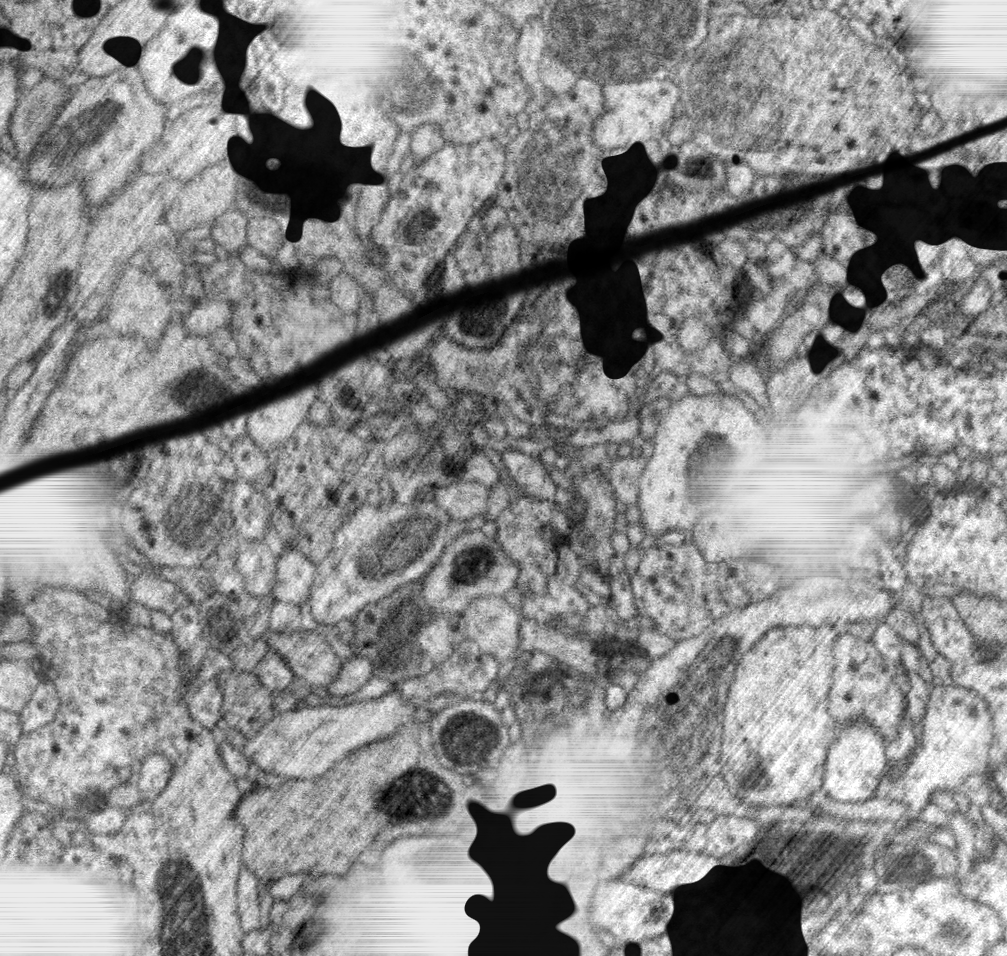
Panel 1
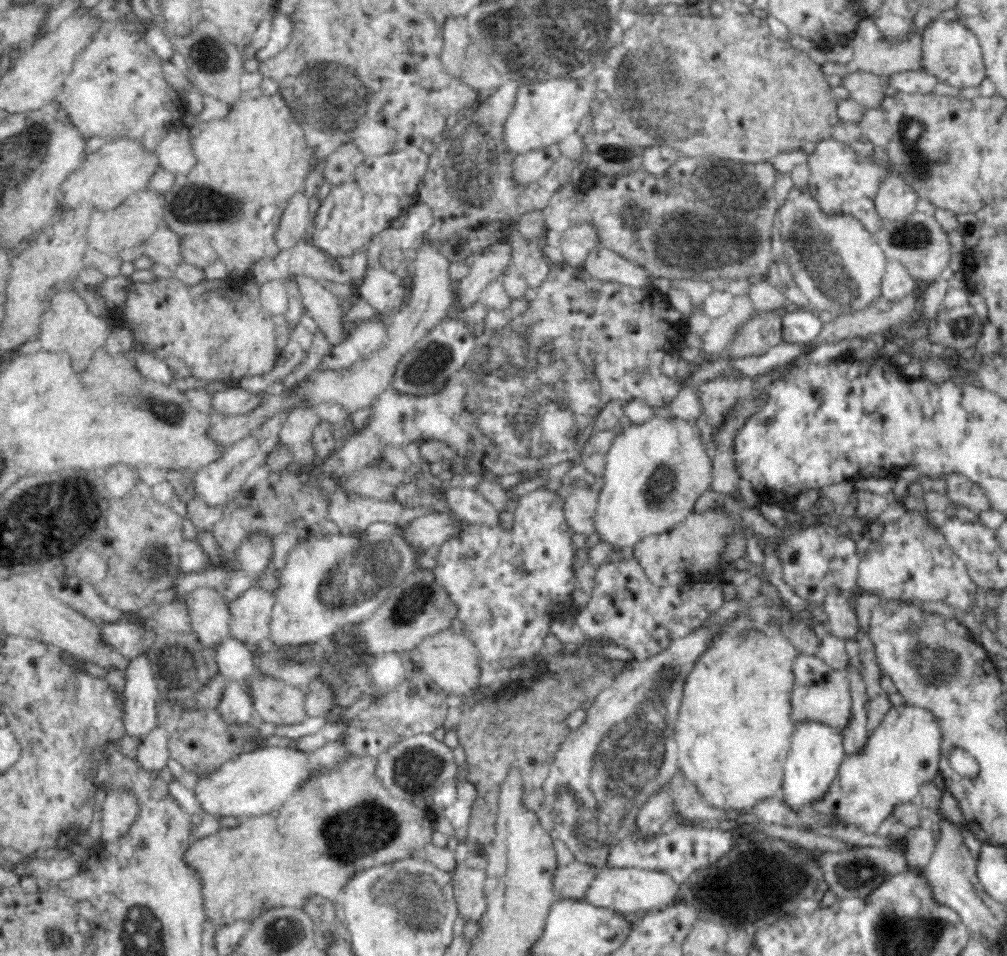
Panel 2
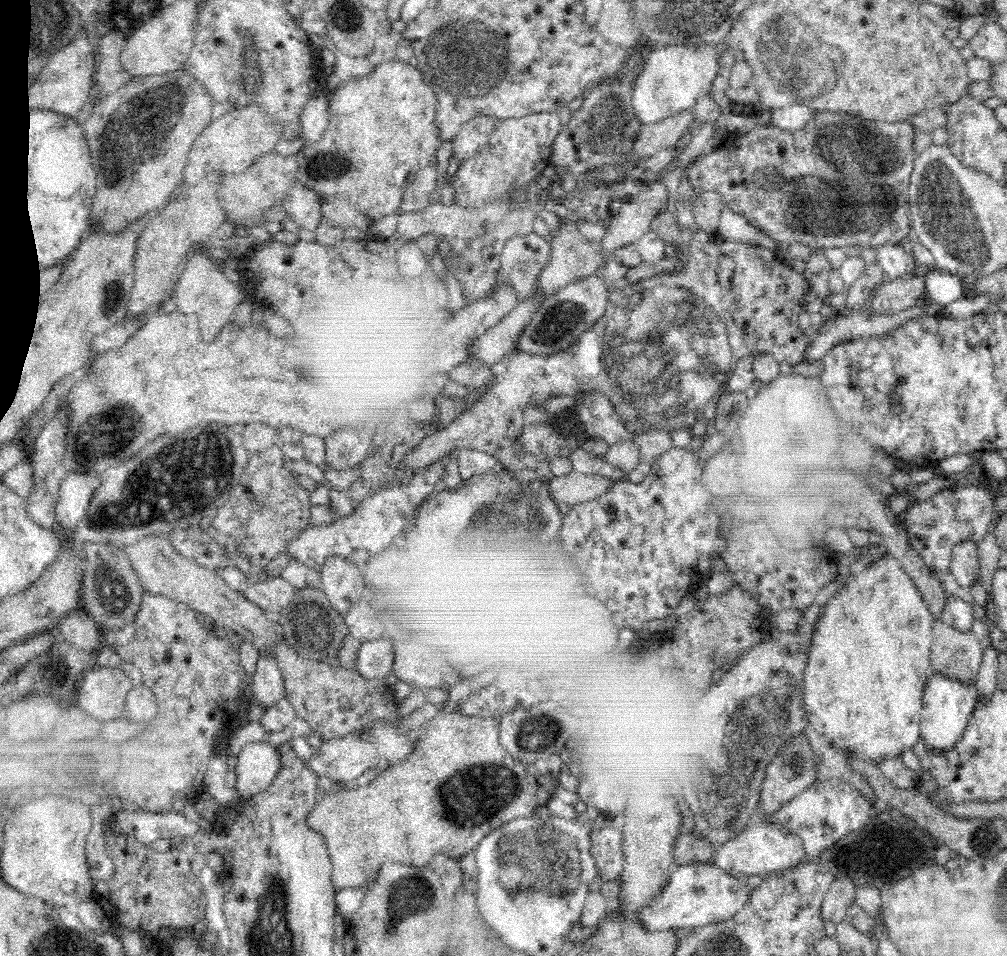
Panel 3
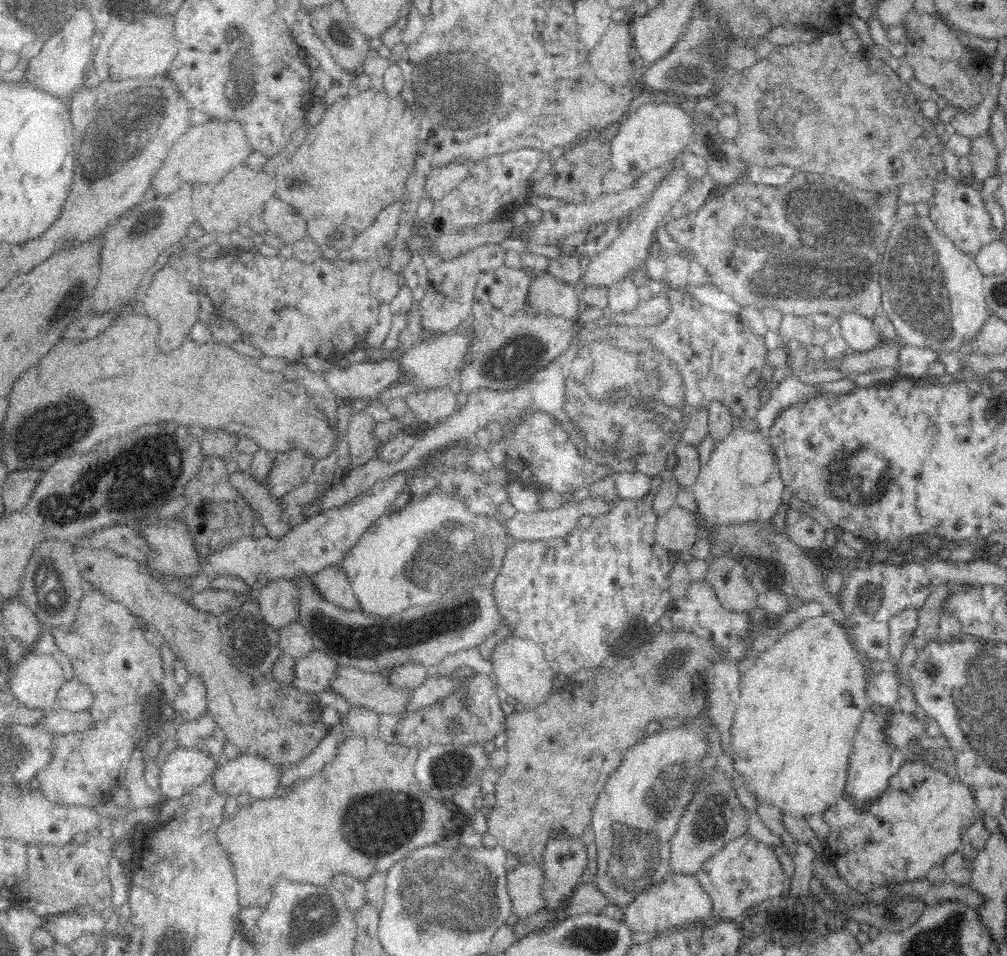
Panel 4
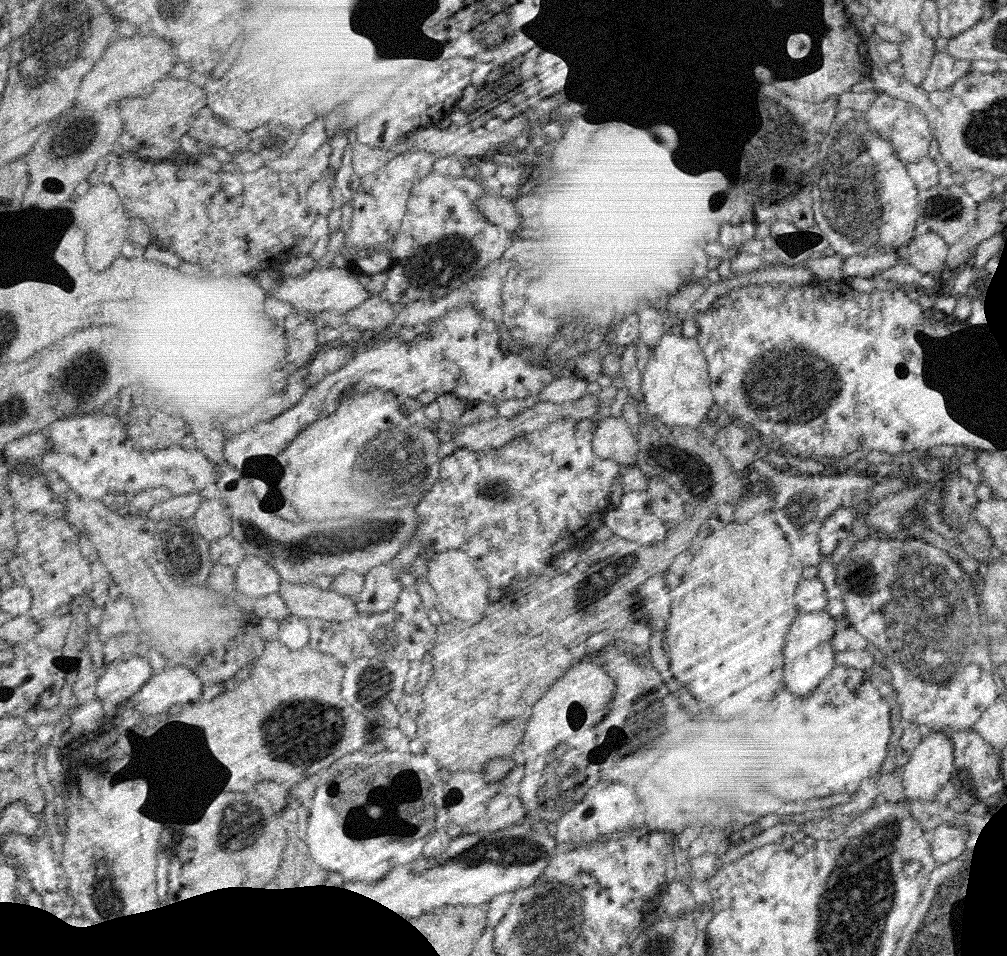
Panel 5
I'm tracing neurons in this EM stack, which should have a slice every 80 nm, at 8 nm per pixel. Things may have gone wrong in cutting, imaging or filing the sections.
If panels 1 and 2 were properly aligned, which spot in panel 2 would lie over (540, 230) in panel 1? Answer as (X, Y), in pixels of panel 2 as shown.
(463, 222)

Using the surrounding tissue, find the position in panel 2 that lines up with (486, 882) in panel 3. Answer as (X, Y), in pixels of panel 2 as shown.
(357, 922)

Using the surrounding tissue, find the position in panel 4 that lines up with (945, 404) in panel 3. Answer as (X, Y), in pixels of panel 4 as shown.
(897, 480)

